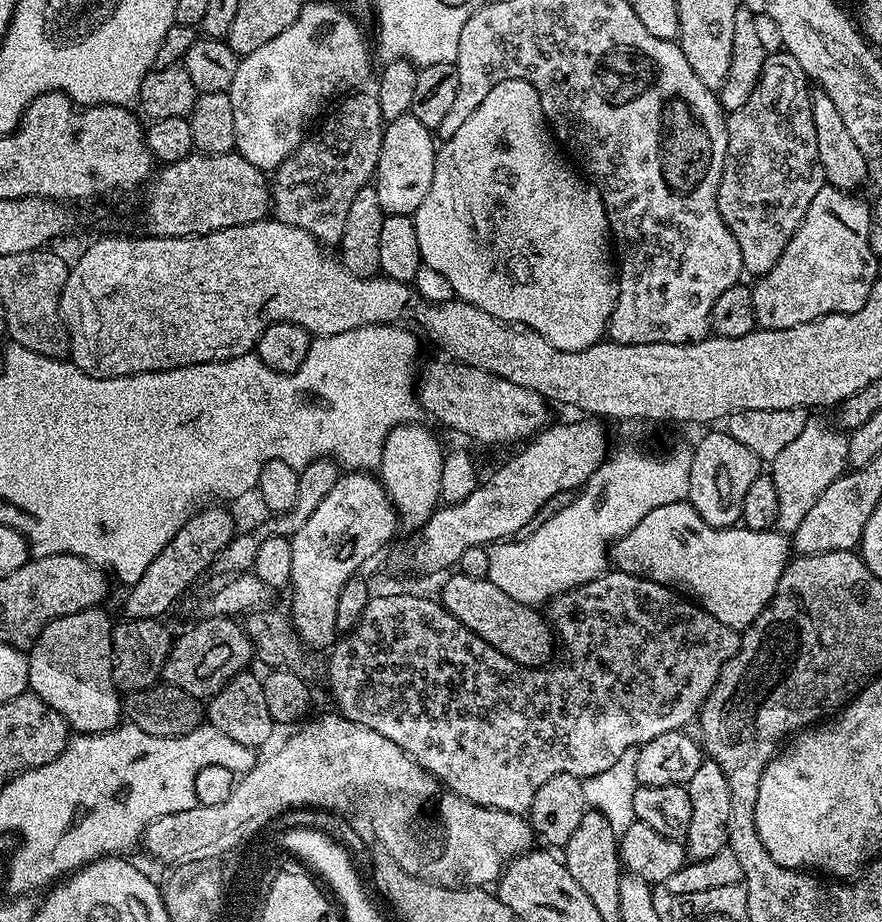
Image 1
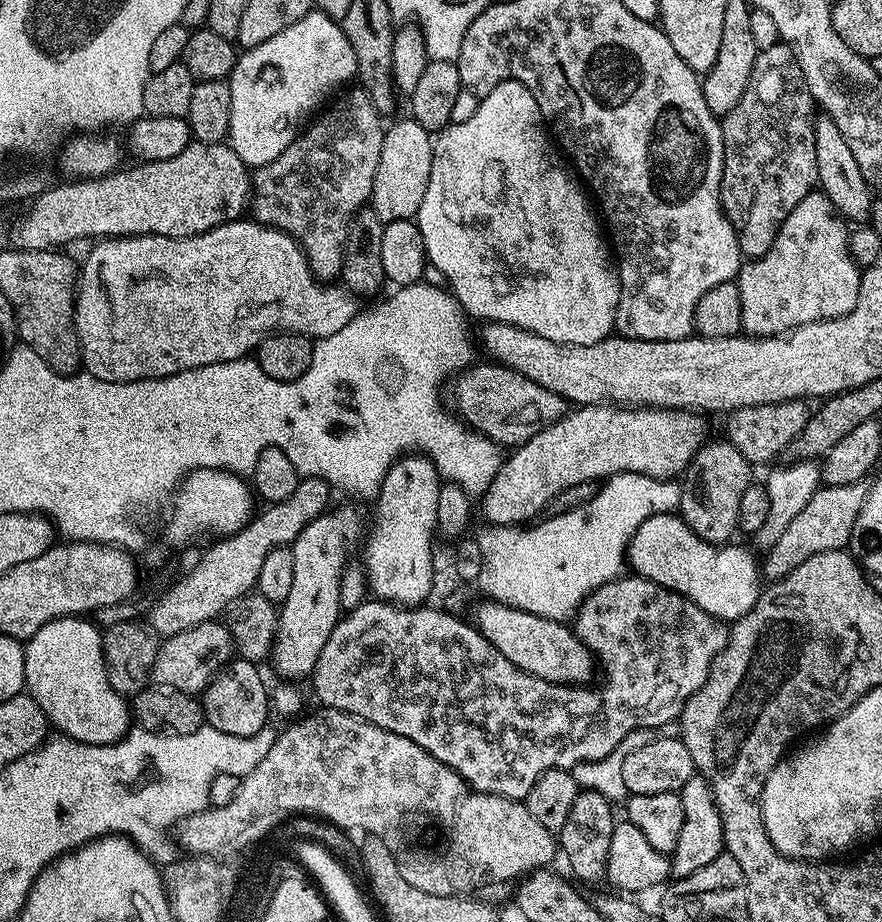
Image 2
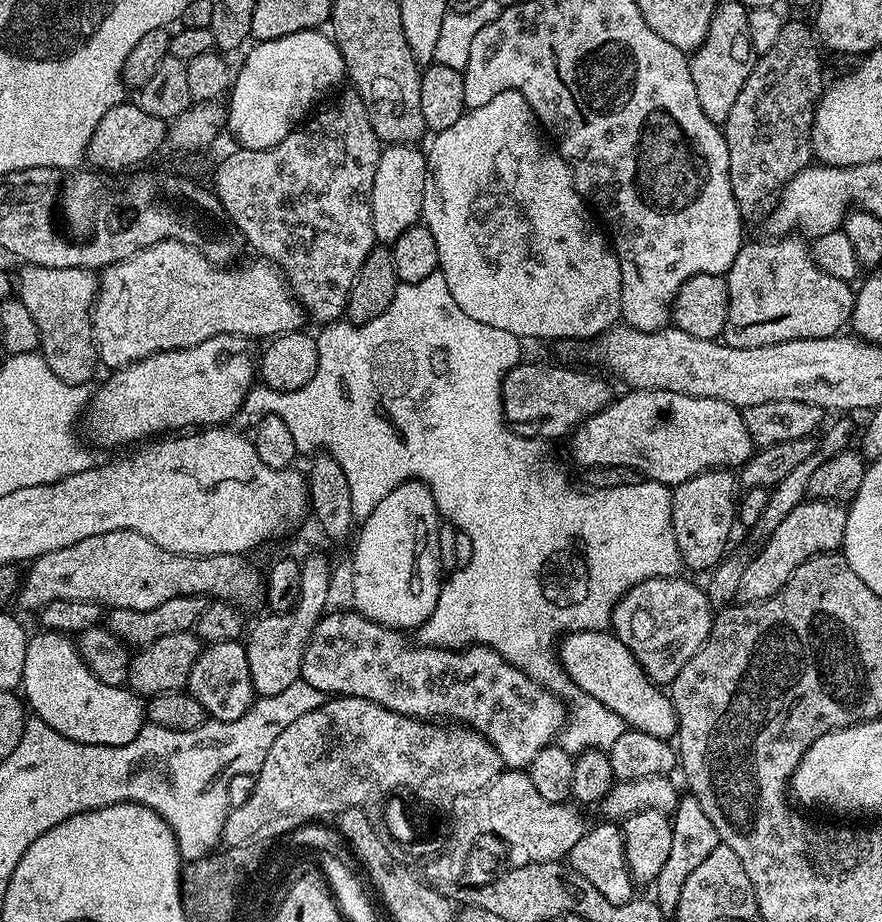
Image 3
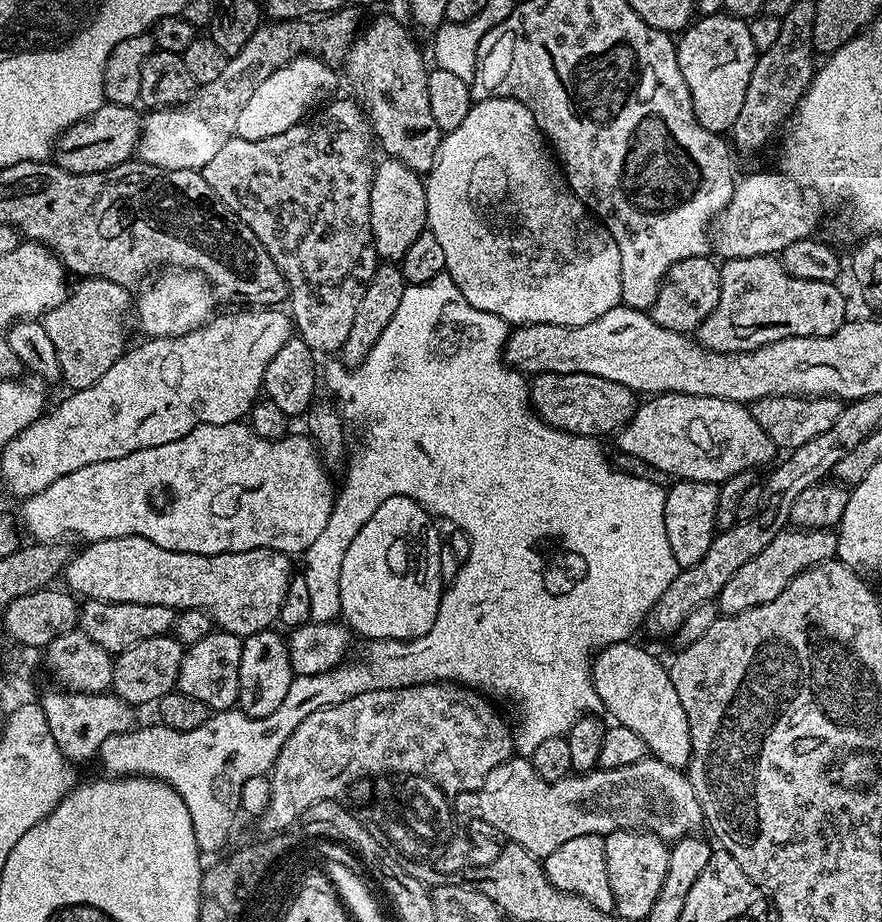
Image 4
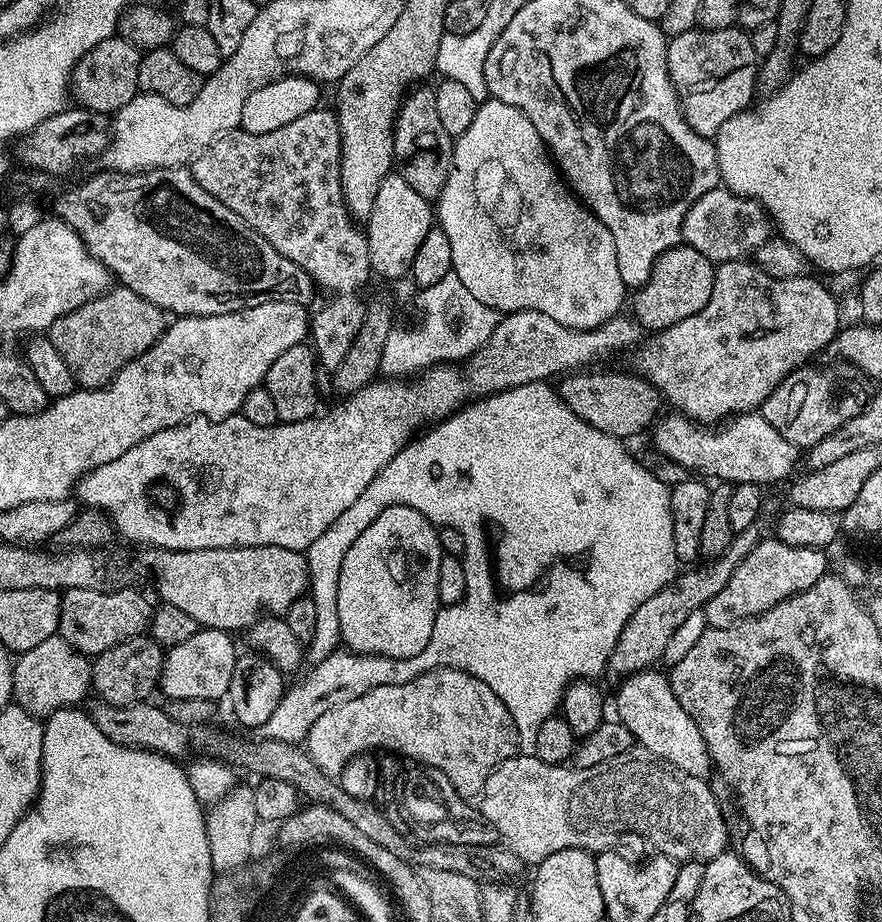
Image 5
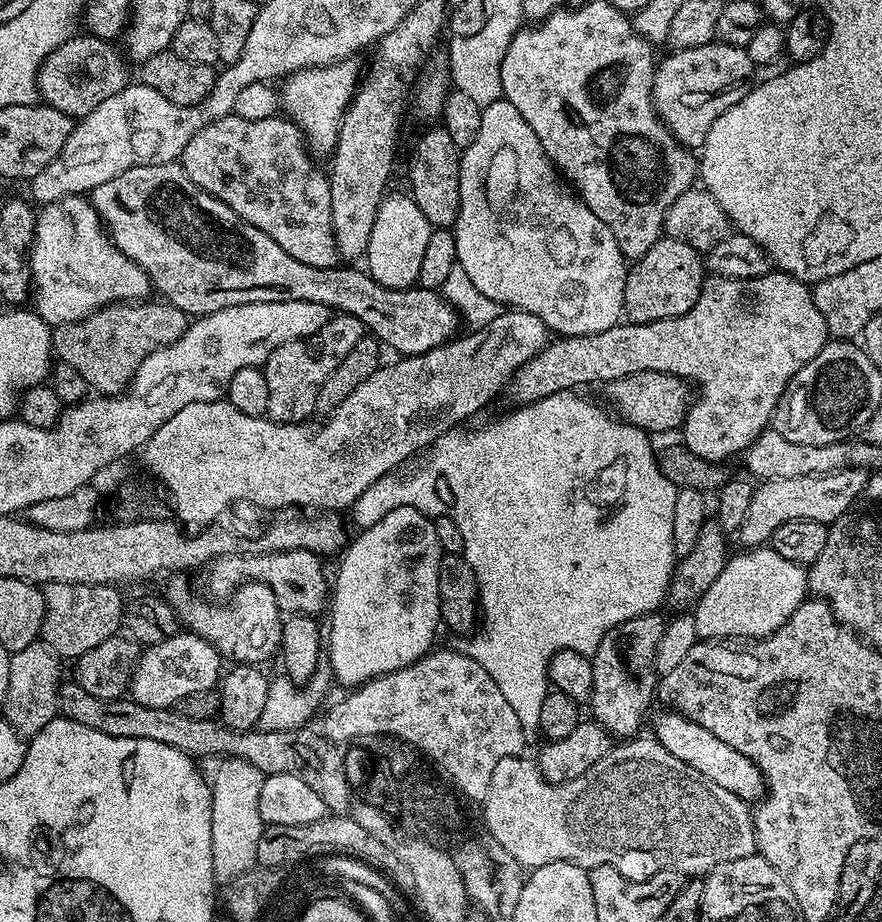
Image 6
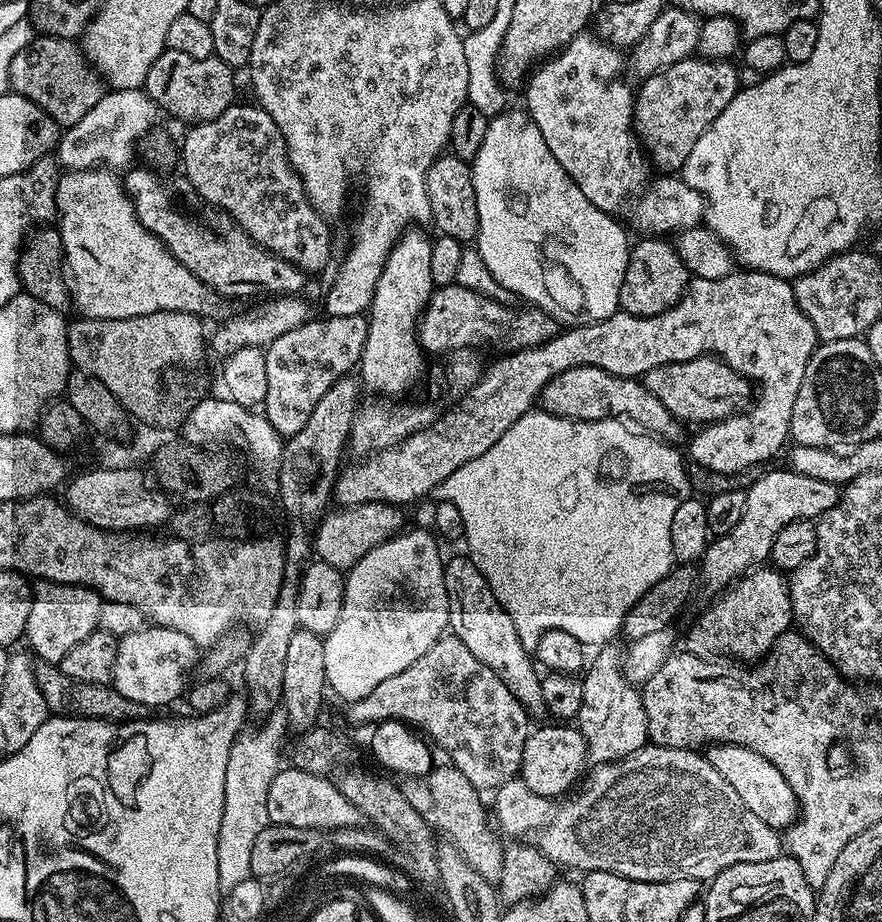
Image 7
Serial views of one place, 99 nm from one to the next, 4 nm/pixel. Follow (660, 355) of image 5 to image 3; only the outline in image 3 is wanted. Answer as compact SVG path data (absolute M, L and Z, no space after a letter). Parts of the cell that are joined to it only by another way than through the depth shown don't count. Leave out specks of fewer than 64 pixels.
M795 235L772 238L769 244L745 243L738 258L726 274L728 282L728 317L723 343L735 348L752 348L756 344L781 344L787 340L821 340L837 335L849 323L854 307L854 288L849 281L826 274L812 260L812 249L795 240Z

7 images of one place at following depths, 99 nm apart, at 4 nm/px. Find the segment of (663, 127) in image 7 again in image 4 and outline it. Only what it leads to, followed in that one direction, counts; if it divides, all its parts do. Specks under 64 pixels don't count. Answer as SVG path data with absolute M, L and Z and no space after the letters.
M723 10L713 16L700 16L679 33L675 46L678 70L682 70L682 78L686 78L698 122L711 132L731 133L742 111L746 86L750 86L750 74L754 74L758 55L750 38L748 21L729 16Z

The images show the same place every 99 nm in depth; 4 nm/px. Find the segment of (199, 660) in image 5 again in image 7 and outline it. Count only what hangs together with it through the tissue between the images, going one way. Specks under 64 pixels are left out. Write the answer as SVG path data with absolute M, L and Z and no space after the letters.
M145 626L134 634L119 637L118 658L114 658L111 685L123 697L155 710L174 703L179 696L181 699L190 684L188 675L195 673L197 668L198 645L190 642L186 634L159 626Z

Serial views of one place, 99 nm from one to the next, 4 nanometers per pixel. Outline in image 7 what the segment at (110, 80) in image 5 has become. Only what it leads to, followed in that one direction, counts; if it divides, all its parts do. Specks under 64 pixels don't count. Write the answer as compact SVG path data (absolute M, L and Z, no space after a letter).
M37 35L28 45L14 52L7 87L34 102L61 129L74 126L104 97L106 85L95 68L84 59L81 45L75 39Z

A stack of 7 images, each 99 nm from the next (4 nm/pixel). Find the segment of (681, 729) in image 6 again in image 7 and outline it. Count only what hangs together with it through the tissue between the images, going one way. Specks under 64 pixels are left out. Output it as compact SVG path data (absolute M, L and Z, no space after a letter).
M714 744L706 752L710 766L730 782L731 788L738 793L738 798L746 806L746 810L752 811L757 818L762 818L766 826L777 830L787 830L798 815L798 805L794 790L782 778L782 770L770 762L770 758L762 758L758 750L750 750L746 746L737 744Z

